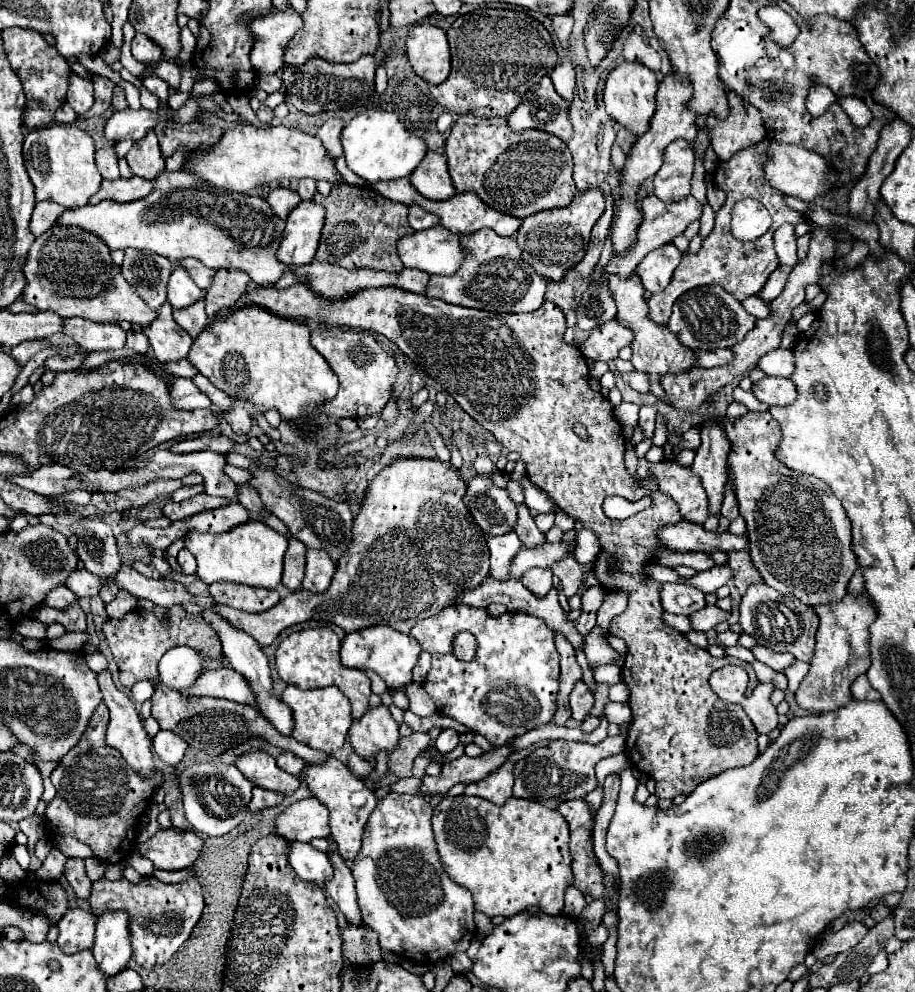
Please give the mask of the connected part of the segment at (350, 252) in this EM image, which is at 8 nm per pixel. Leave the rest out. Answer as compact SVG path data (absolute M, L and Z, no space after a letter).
M347 183L333 187L329 195L315 193L313 199L319 201L327 211L325 227L317 249L317 257L321 261L345 269L359 269L359 267L385 269L385 271L403 269L403 263L399 261L397 255L397 241L413 231L407 223L407 211L409 211L407 205L385 199L383 195L375 193L369 185L353 187Z

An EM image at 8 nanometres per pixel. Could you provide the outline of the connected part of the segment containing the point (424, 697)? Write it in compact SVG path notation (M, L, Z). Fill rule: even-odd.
M410 683L403 691L405 691L405 695L407 695L409 709L411 709L415 715L433 715L433 713L437 711L435 703L431 701L431 697L427 695L427 691L425 691L419 683Z

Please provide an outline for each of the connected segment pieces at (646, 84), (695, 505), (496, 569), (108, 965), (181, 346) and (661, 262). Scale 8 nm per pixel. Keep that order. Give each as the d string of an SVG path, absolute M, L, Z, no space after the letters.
M623 61L619 63L607 77L605 89L603 89L603 103L611 119L619 121L625 129L629 129L635 135L641 135L647 131L647 123L653 117L655 111L655 91L657 91L657 75L637 61Z
M639 459L637 473L641 479L657 481L659 489L679 505L683 519L705 523L709 517L707 493L703 493L703 485L699 485L699 477L695 477L691 467L679 465L673 459L663 459L659 463Z
M511 531L499 537L489 537L487 545L491 553L491 577L495 581L507 581L511 571L511 561L515 559L515 553L521 549L519 537L515 537L515 533Z
M115 911L101 913L97 917L93 957L105 975L115 975L127 967L131 959L131 931L127 913Z
M169 303L161 305L161 309L157 311L157 319L151 325L145 325L141 331L149 339L149 347L161 363L187 357L193 345L193 339L183 329L179 329L179 325L175 325L173 309Z
M667 243L667 245L651 251L639 263L639 277L651 295L661 293L669 285L673 271L681 263L681 257L683 257L683 253L673 243Z

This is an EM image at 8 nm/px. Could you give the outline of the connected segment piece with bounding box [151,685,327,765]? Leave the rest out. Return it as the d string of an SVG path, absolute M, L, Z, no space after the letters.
M157 685L155 693L151 697L151 705L153 705L153 717L157 719L157 723L159 723L161 729L169 729L169 731L177 733L191 747L195 747L197 751L205 751L209 755L219 755L219 753L227 751L229 747L239 745L239 743L247 741L253 735L259 735L259 737L269 739L277 747L283 747L283 749L295 753L297 757L301 757L307 763L319 763L319 765L323 765L323 761L327 759L327 755L323 755L321 751L315 751L315 749L303 745L303 743L295 741L293 737L283 737L251 705L241 705L241 703L235 703L235 701L211 699L211 697L183 697L179 691L167 689L167 685Z

